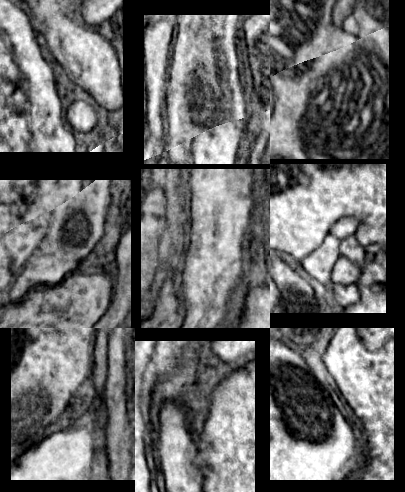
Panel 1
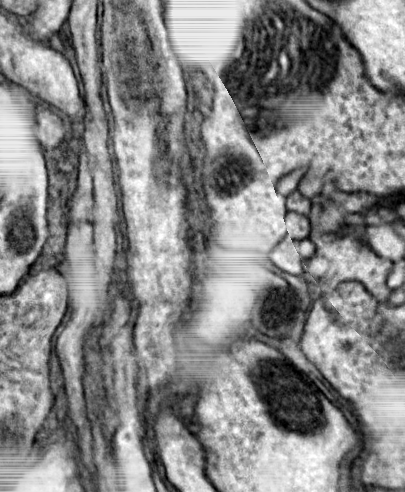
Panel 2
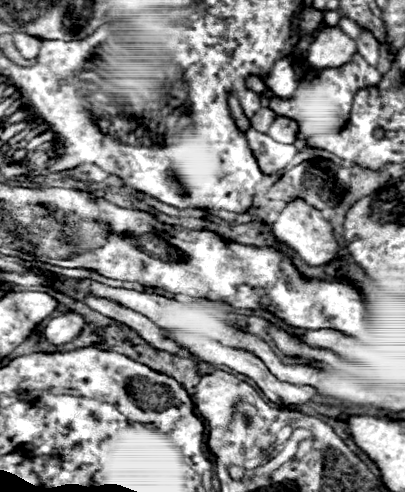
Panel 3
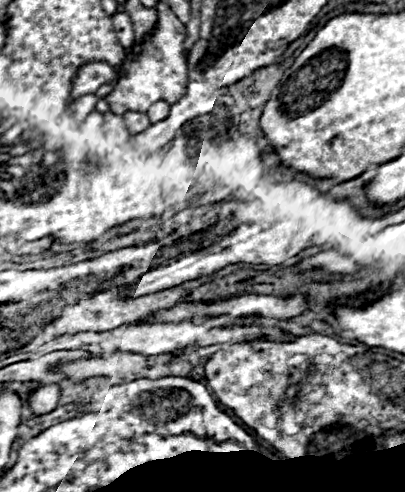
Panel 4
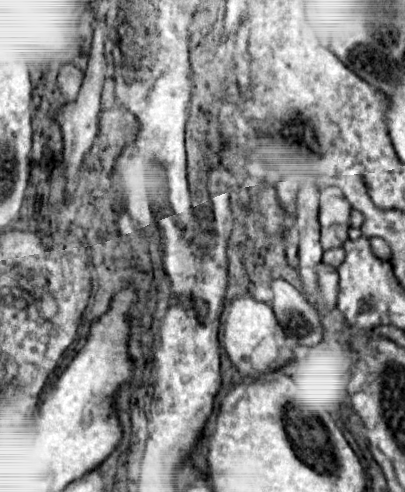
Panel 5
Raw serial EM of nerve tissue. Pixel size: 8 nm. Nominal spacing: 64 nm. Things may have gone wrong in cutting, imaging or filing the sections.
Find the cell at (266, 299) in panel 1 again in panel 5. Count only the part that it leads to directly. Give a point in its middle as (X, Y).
(255, 342)

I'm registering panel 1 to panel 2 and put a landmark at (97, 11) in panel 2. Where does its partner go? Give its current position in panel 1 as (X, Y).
(173, 31)

